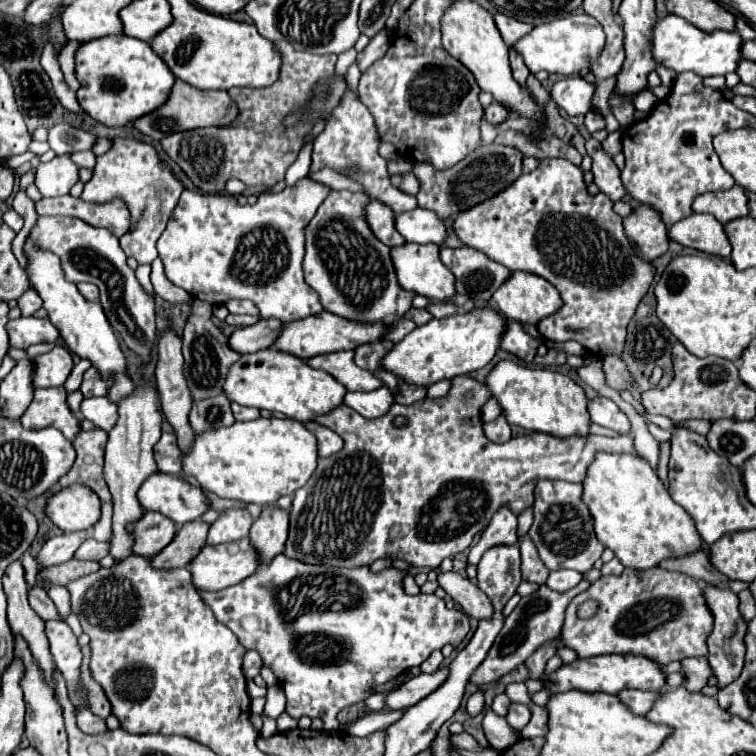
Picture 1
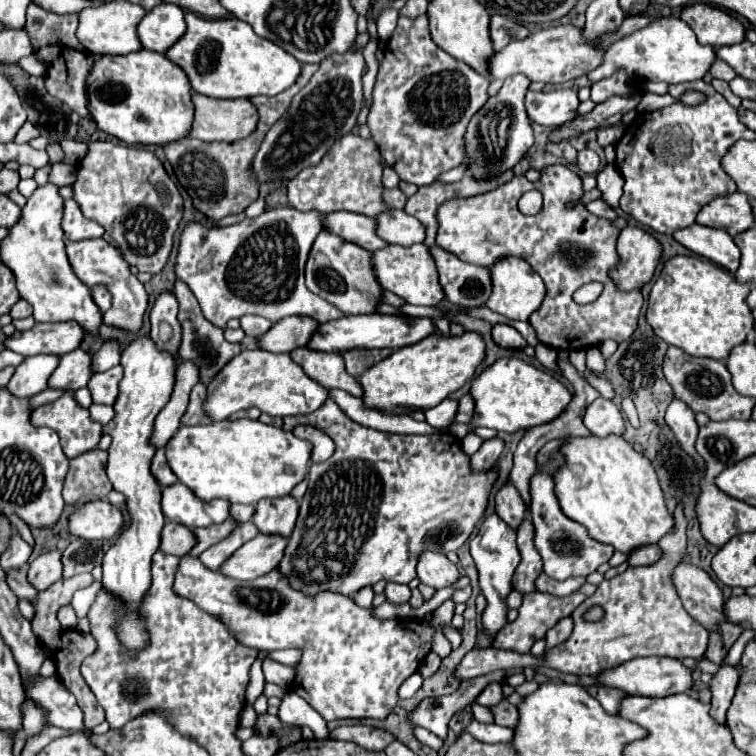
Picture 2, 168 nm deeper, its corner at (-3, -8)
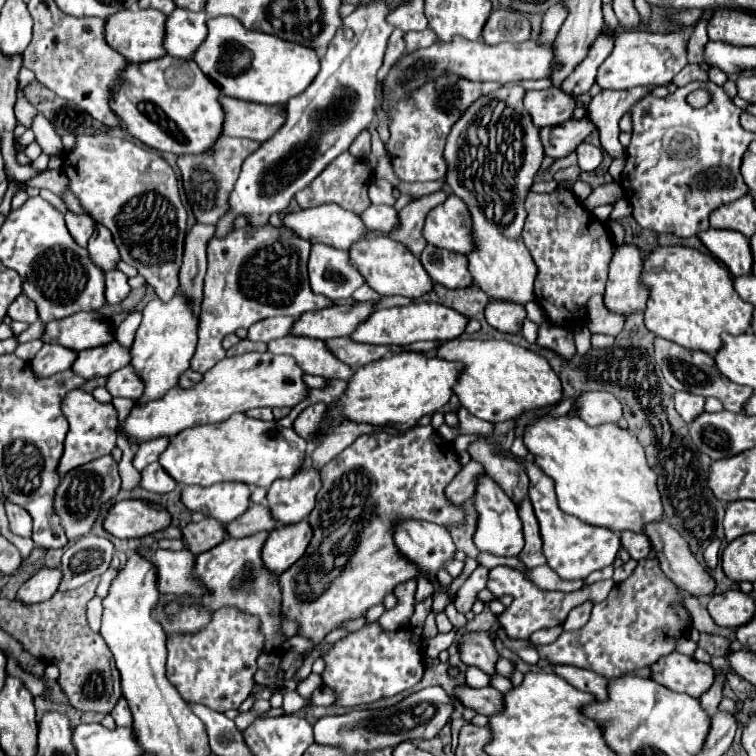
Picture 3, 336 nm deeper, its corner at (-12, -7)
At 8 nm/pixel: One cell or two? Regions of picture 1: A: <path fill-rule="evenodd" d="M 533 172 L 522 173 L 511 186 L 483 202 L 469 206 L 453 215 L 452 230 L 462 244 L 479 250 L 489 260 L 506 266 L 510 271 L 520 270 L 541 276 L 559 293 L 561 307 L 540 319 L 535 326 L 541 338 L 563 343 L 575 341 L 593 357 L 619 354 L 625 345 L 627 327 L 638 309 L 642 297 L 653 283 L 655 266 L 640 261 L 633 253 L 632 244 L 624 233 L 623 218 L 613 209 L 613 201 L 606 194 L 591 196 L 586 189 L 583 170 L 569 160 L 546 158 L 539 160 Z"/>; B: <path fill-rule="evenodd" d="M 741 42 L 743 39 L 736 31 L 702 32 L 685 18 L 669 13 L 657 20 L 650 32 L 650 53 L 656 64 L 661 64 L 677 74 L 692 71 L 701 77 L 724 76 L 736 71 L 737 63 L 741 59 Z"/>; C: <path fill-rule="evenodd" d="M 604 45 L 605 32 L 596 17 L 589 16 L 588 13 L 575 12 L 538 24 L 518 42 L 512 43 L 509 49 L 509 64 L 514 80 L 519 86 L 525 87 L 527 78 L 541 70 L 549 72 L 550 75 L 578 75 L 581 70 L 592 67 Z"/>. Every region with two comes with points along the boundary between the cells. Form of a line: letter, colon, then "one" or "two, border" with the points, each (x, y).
A: one
B: one
C: two, border (510, 48), (522, 58), (531, 73)

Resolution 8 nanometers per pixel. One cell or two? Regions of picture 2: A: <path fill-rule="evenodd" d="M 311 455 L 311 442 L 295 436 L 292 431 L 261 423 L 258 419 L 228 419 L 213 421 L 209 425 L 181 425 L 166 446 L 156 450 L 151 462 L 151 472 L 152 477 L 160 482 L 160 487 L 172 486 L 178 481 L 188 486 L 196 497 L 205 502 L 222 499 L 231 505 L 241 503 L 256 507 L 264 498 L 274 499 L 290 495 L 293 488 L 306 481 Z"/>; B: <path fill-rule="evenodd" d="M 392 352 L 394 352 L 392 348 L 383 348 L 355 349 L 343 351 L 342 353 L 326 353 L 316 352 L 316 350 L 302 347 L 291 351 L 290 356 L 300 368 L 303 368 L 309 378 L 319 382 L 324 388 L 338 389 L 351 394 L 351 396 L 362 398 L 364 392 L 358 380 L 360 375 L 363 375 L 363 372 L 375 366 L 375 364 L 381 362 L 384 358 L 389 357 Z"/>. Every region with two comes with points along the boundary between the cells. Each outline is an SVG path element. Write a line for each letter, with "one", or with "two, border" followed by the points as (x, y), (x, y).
A: two, border (164, 446), (167, 465), (178, 480)
B: two, border (340, 353), (339, 355), (343, 359), (346, 371), (358, 378)

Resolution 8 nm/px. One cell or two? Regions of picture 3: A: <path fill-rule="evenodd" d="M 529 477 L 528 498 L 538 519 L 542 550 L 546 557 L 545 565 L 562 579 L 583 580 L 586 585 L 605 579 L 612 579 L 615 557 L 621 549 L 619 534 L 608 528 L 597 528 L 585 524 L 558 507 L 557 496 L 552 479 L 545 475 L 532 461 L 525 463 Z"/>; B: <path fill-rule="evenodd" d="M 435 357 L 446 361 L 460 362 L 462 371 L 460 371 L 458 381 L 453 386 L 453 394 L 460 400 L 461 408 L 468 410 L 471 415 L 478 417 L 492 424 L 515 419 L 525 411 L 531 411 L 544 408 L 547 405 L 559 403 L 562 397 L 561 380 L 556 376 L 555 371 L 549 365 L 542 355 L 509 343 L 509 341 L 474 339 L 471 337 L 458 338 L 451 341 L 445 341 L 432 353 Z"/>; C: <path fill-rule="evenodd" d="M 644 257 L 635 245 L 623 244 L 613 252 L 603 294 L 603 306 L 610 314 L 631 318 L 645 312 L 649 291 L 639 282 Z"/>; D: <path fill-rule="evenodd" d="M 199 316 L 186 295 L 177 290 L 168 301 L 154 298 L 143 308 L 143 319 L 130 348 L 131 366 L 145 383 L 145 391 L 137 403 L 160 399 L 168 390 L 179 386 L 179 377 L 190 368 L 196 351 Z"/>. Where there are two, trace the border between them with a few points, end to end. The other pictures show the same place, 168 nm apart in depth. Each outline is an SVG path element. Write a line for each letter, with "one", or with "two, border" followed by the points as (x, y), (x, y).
A: two, border (611, 565), (608, 564), (594, 570), (582, 579)
B: one
C: one
D: one

